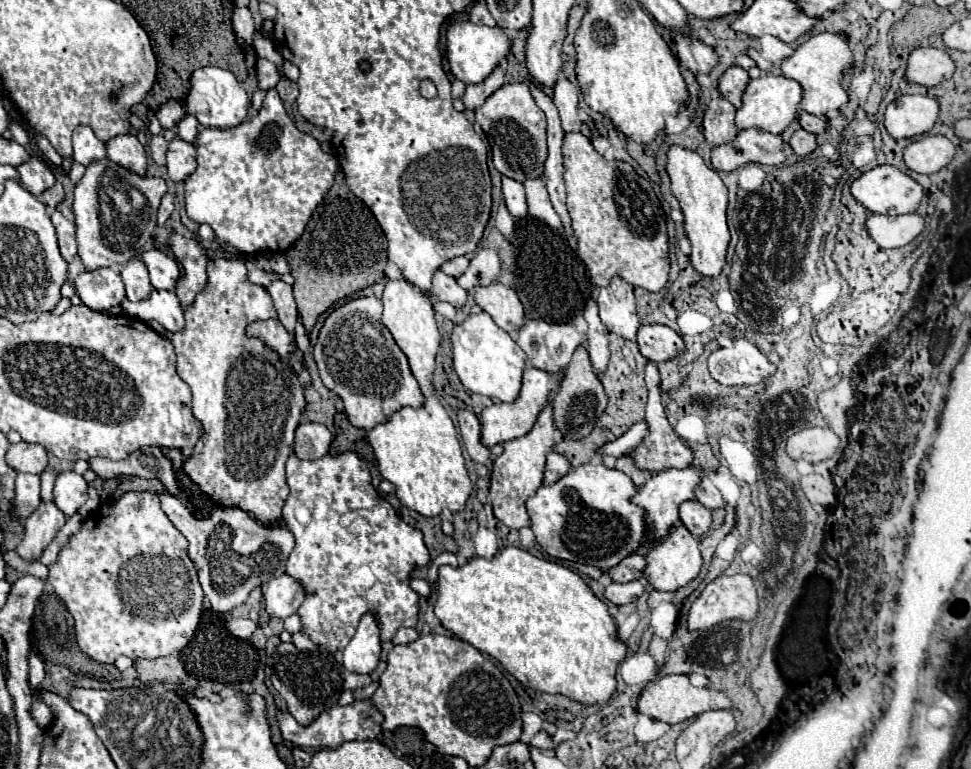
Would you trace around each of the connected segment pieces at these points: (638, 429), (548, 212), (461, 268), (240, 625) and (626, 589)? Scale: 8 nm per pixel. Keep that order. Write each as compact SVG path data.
M640 420L626 434L616 438L614 442L608 442L598 452L600 452L600 456L614 456L614 458L618 458L618 456L628 454L630 450L634 450L644 440L646 434L648 434L648 424L644 420Z
M540 176L536 180L526 180L524 188L526 188L526 196L528 196L530 216L548 224L552 230L564 232L562 220L550 204L550 198L548 198L548 192L546 192L546 186L544 186L544 176Z
M458 256L458 258L448 260L448 262L442 266L442 270L444 270L446 274L450 274L450 276L458 278L458 276L462 276L462 274L466 272L468 262L470 262L470 258L468 258L468 256Z
M228 618L226 626L228 626L228 632L240 640L248 640L254 634L254 630L258 628L258 624L248 618Z
M632 580L632 582L626 582L626 584L612 582L610 586L606 586L606 598L616 606L636 602L636 598L642 596L642 594L644 594L644 584L640 580Z

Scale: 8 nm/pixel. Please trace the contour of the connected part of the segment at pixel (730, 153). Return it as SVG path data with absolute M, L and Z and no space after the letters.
M748 128L738 134L730 144L722 144L712 152L712 166L716 170L736 170L748 162L764 166L780 166L786 160L784 140L780 134Z

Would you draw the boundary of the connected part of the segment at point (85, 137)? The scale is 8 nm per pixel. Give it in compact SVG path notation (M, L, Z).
M78 126L74 130L74 160L88 166L106 158L106 146L100 142L88 126Z

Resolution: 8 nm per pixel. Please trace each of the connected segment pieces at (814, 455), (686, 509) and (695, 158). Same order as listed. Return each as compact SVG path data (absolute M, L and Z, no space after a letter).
M806 428L788 438L786 452L794 460L802 458L808 462L824 462L834 456L838 446L840 438L830 428Z
M690 500L690 502L680 504L680 520L694 536L702 536L710 530L712 512L706 506L702 506L700 502Z
M672 146L668 152L668 164L666 164L672 192L680 202L680 208L684 212L684 226L686 236L692 244L690 262L694 270L702 276L716 278L724 264L726 264L726 252L730 244L730 232L726 224L726 206L728 206L728 190L722 182L722 178L704 164L704 160L690 150L684 150L680 146Z

